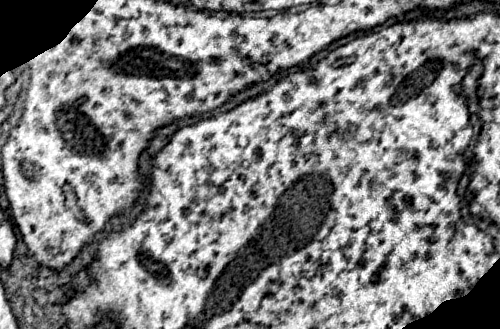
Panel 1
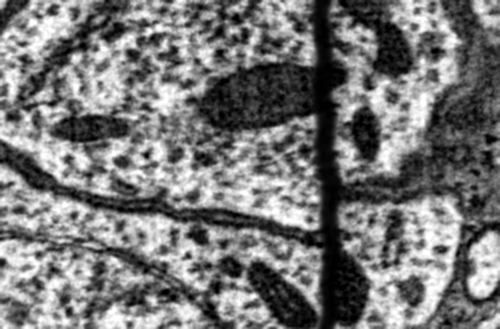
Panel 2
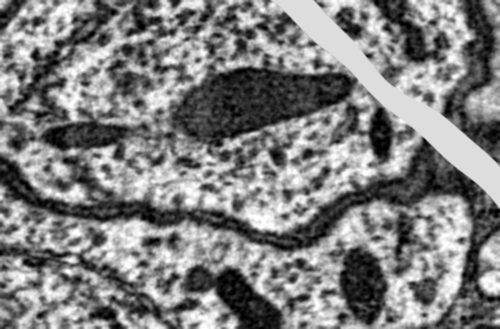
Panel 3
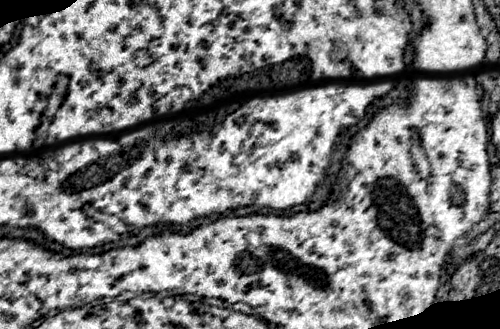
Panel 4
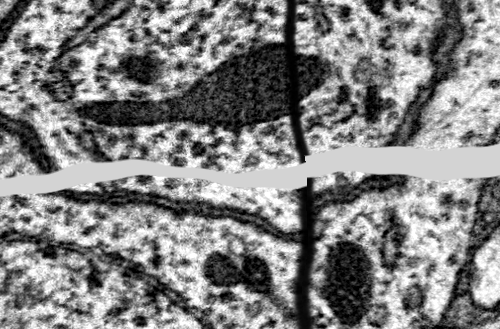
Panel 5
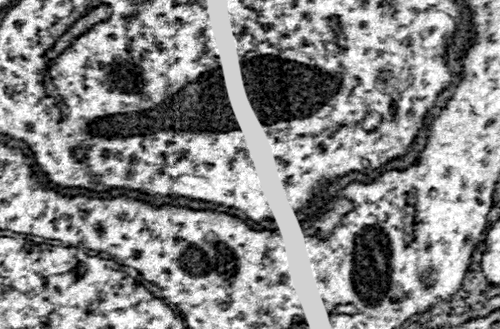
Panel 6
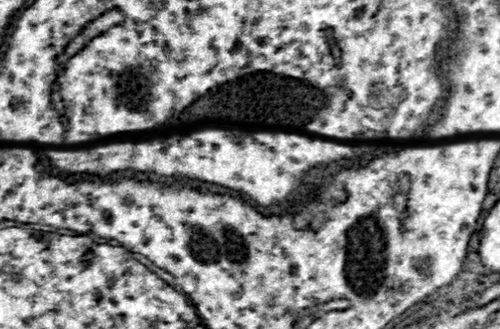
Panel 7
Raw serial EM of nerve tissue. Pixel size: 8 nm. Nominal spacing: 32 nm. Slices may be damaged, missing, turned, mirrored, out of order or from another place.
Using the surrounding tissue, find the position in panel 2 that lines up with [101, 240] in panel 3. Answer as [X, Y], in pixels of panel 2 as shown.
[123, 228]

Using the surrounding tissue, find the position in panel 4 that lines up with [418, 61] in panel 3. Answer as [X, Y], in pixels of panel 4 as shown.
[365, 25]

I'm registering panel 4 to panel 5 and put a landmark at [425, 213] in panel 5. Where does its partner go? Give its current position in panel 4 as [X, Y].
[433, 109]

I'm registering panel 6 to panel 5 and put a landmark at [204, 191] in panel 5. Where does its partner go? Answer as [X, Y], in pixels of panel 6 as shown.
[184, 188]

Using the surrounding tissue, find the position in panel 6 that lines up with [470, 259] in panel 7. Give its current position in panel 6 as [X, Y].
[472, 269]

